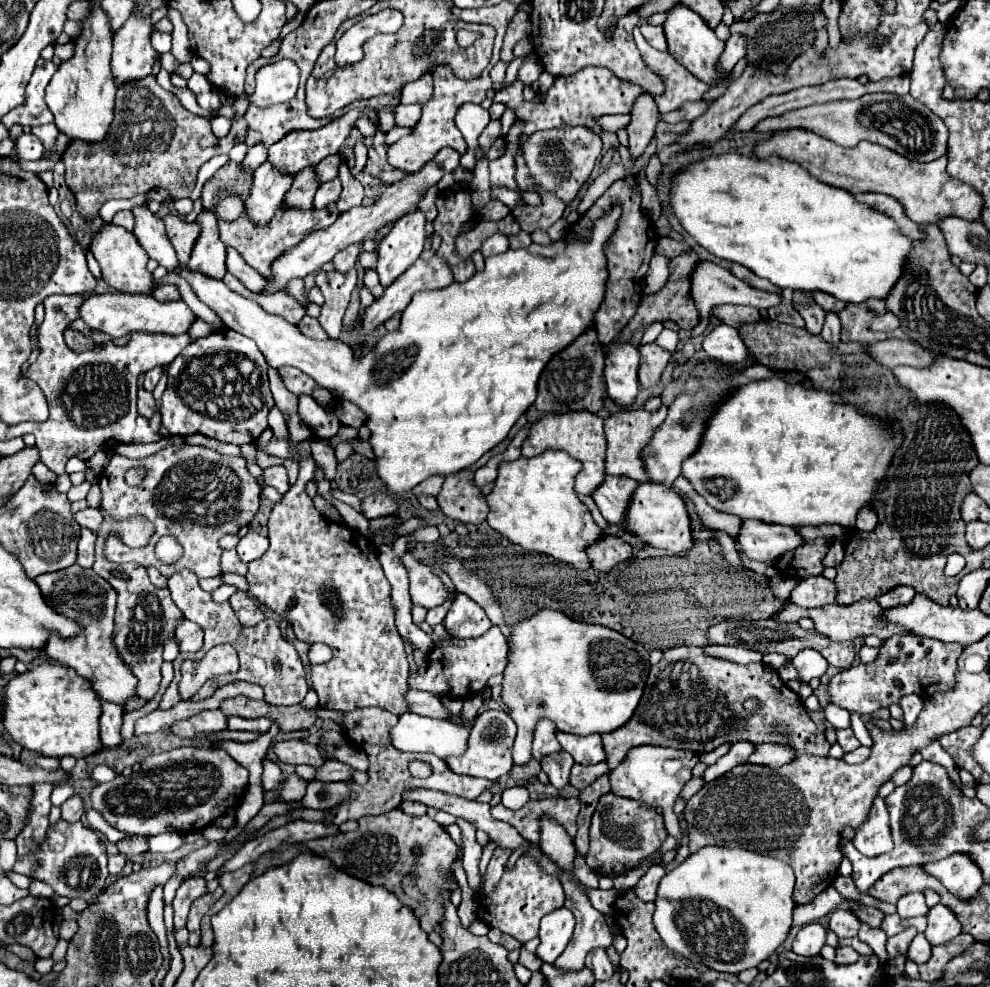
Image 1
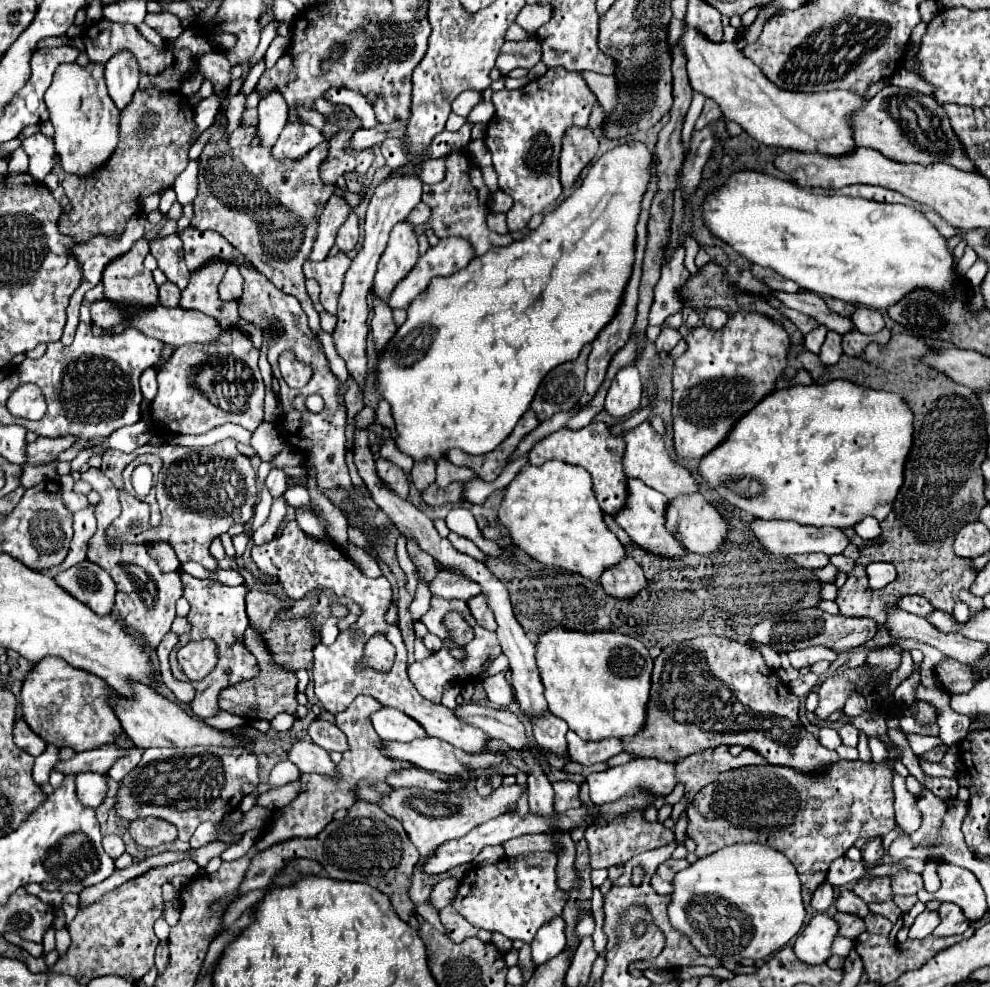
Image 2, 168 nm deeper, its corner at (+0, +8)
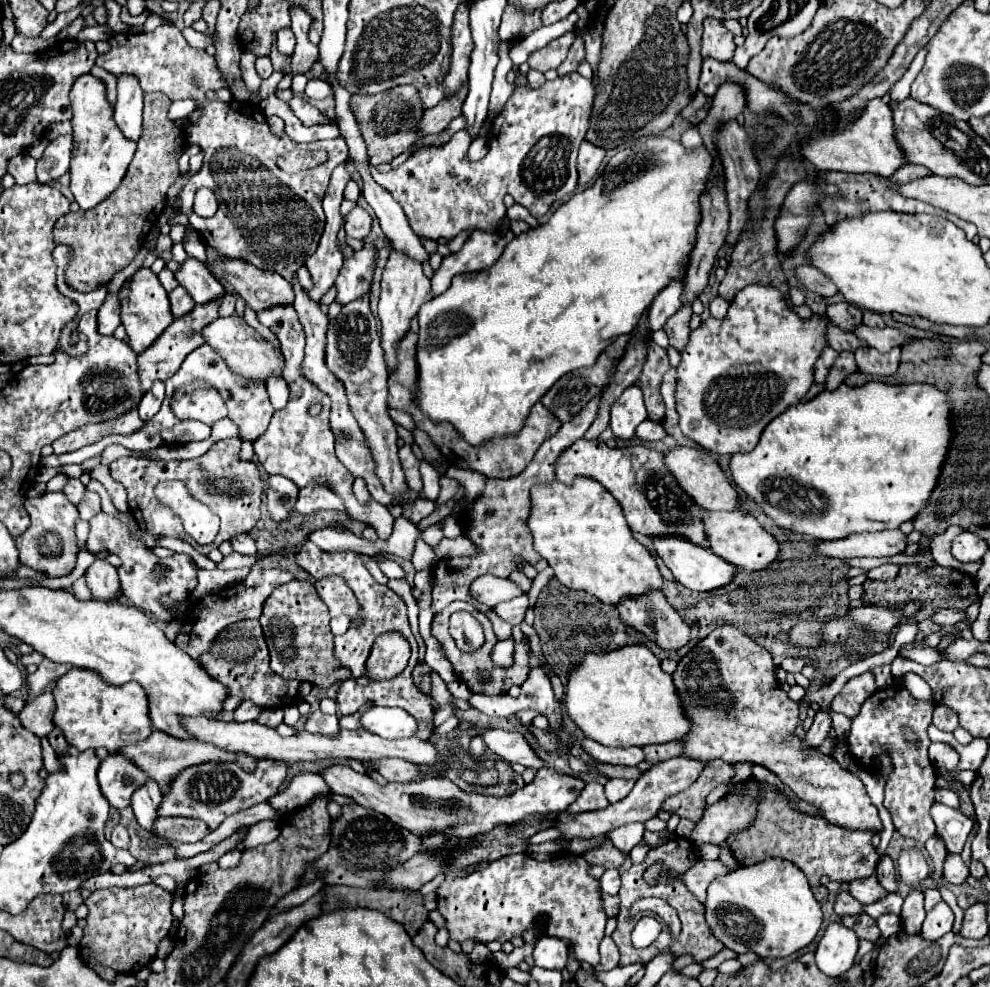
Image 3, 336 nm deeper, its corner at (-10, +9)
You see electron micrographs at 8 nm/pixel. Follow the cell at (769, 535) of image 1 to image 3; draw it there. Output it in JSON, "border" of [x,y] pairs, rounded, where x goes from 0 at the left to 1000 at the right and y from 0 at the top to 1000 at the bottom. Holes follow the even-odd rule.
{"border":[[[894,537],[884,541],[878,541],[878,539],[860,541],[858,545],[852,545],[852,547],[825,551],[827,559],[839,565],[868,565],[868,563],[900,565],[904,561],[914,559],[916,553],[918,553],[918,547],[910,537]]]}

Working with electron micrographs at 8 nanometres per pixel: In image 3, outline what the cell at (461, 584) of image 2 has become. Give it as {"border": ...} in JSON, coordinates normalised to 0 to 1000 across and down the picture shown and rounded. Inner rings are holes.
{"border":[[[484,584],[476,592],[476,602],[486,612],[500,616],[504,610],[522,606],[528,600],[518,588],[508,588],[508,586],[502,586],[502,584]]]}

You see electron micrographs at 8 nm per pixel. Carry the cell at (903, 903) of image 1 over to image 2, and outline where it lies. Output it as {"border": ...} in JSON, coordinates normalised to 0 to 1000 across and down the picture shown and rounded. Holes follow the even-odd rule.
{"border":[[[910,882],[910,884],[904,884],[902,889],[902,905],[904,907],[926,907],[930,901],[932,901],[932,891],[930,887],[922,884],[922,882]]]}

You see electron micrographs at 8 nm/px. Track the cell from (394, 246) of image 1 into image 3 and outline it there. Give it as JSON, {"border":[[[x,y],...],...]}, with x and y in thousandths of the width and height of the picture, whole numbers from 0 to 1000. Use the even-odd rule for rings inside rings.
{"border":[[[395,255],[393,265],[387,274],[385,284],[385,302],[383,302],[383,324],[385,324],[385,351],[389,357],[389,369],[391,379],[399,377],[401,371],[401,349],[407,344],[407,340],[413,336],[415,324],[421,320],[425,308],[437,304],[435,298],[435,286],[427,278],[423,265],[417,265],[405,255]]]}

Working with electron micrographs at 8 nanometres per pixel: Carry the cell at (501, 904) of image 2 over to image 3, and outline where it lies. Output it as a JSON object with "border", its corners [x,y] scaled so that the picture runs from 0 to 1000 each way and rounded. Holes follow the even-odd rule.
{"border":[[[514,865],[470,890],[452,886],[439,904],[441,922],[449,930],[449,940],[454,942],[456,952],[464,956],[470,952],[478,952],[486,956],[494,956],[502,952],[508,956],[518,948],[526,948],[528,942],[536,940],[540,944],[563,948],[567,952],[577,954],[581,958],[581,971],[585,975],[593,975],[601,979],[605,975],[605,954],[611,948],[613,926],[607,914],[607,894],[605,890],[599,890],[595,886],[595,879],[597,875],[589,867],[579,867],[579,865],[567,865],[553,873],[538,871],[534,865]]]}

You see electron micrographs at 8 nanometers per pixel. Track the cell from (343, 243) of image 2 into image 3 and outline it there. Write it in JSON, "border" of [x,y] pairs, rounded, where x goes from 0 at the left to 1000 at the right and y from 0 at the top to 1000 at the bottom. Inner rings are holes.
{"border":[[[359,209],[359,211],[351,217],[346,229],[348,229],[351,239],[361,241],[361,243],[367,243],[367,241],[373,237],[373,233],[375,233],[375,219],[373,219],[365,209]]]}

